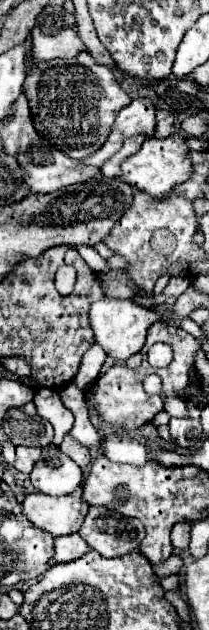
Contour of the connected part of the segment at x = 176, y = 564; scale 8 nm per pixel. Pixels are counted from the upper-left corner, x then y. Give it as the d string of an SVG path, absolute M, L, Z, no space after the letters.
M170 556L168 560L164 560L158 568L154 568L154 572L156 574L160 574L160 576L170 576L170 574L178 574L178 572L182 572L182 558L180 556Z

